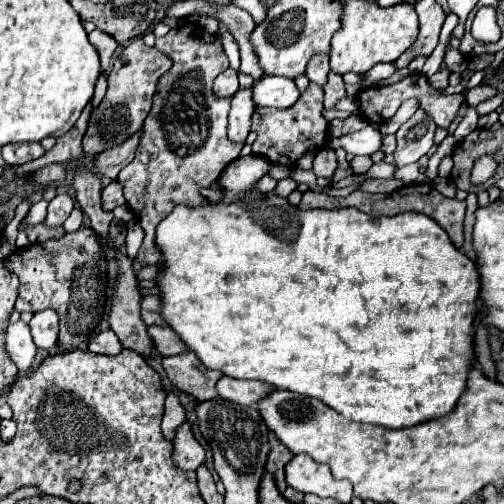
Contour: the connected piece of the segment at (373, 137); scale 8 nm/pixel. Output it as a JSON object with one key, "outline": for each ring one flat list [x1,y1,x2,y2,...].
{"outline":[[368,125,356,133,340,137,340,139,330,139,328,147,332,147,332,149,344,147,352,155,372,155,372,153,380,151,382,135,378,131,378,125]]}

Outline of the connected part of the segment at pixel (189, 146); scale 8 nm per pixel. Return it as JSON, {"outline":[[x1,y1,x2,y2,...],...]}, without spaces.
{"outline":[[184,23,156,39,156,47,172,57,174,65,158,81,154,105,144,121,134,161,118,175,128,209,146,231,144,243,134,259,134,269,140,269,142,263,158,265,162,255,154,243,156,225,180,203,190,207,200,205,206,199,200,195,200,189,210,187,222,169,240,157,244,147,230,141,226,133,230,99,216,99,212,93,212,81,230,67,220,39,198,23]]}

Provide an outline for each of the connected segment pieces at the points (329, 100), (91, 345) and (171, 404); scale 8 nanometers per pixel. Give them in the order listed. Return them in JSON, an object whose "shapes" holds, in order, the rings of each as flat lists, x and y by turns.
{"shapes":[[[330,71,330,75,328,75,328,83,326,83,326,89,324,89,324,107,332,111,334,105,336,105,336,101,342,99,342,97,346,97,344,81,342,81,342,77,340,77,338,73]],[[106,329,88,341,88,351,98,355,118,355,122,351,122,345,118,343,118,337,114,335,114,331]],[[168,393,166,395,166,413,164,413,164,419,162,419,162,435,170,443,174,443,174,431,180,427,182,421,186,421,182,405,178,403,178,397,174,393]]]}

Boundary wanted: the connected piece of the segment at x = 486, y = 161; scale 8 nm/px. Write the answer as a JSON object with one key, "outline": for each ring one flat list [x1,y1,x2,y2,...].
{"outline":[[490,155,480,157,472,169,472,183,476,183,476,185,484,183,486,179,490,179,494,175,494,171,496,171,496,161]]}

